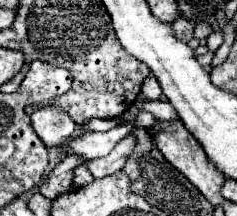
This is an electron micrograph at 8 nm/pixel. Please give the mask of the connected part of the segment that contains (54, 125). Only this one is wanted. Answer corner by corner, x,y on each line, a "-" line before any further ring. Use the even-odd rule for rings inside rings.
43,107
33,111
31,127
47,147
61,147
75,133
73,119
55,107

